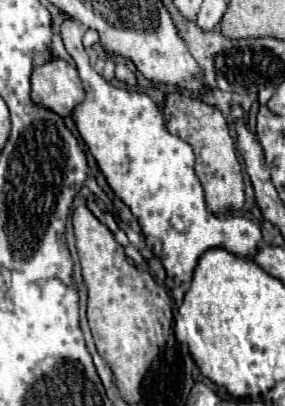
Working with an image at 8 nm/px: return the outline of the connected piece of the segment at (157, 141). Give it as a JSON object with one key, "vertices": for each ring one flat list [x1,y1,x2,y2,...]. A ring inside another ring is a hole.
{"vertices":[[70,16,64,18,60,26,60,36,62,42,68,50,68,54,74,58,78,74,84,84,84,100,74,108,72,118,76,122,76,128,86,142,88,150,96,158,102,174,106,176,106,182,114,190,114,194,132,210,136,216,142,236,146,240,146,246,160,258,160,262,166,268,166,274,176,280,176,284,186,284,192,280,194,268,200,260,200,256,210,250,210,248,224,248,230,254,236,254,240,258,252,258,258,250,258,244,262,240,260,228,246,218,230,218,230,220,220,220,212,212,208,212,206,202,204,202,204,190,200,180,194,174,194,152,190,144,182,142,178,136,170,134,164,126,162,112,156,108,156,104,148,98,148,94,138,92,138,90,126,90,126,88,116,88,108,80,104,80,96,70,90,66,88,56,82,46,82,36,84,28]]}

